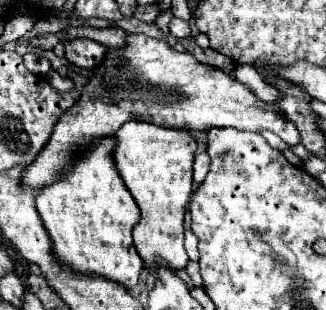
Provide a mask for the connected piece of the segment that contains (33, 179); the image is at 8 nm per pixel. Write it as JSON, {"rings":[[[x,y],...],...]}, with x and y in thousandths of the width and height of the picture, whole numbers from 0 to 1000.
{"rings":[[[387,110],[374,155],[331,155],[319,194],[282,219],[270,271],[252,284],[239,329],[190,368],[166,432],[129,497],[80,542],[80,600],[117,613],[166,587],[196,548],[233,523],[252,471],[313,452],[362,426],[393,387],[466,394],[509,413],[644,419],[644,413],[730,413],[730,419],[834,419],[883,471],[920,458],[920,426],[871,361],[828,329],[804,329],[767,284],[736,271],[712,239],[607,200],[577,168],[540,168],[503,129],[442,110]]]}

